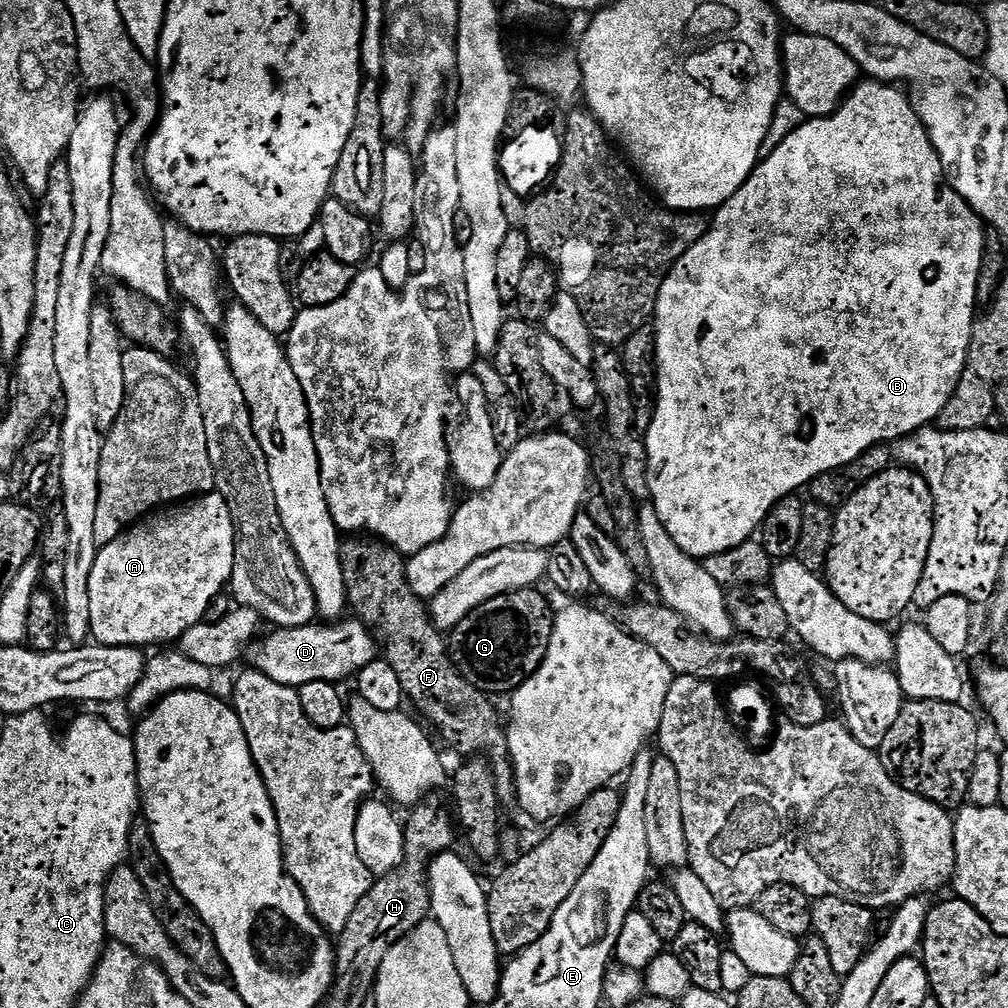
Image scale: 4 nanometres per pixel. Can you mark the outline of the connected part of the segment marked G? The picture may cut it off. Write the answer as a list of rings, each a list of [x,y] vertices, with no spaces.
[[[535,587],[514,590],[482,602],[450,632],[450,651],[456,668],[478,690],[511,694],[523,686],[546,658],[554,630],[554,608]]]

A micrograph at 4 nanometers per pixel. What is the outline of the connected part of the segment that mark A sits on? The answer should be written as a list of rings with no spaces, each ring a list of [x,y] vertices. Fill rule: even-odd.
[[[218,491],[206,492],[202,496],[194,496],[183,502],[177,502],[171,506],[165,506],[139,520],[135,524],[131,525],[123,534],[120,535],[117,540],[110,542],[109,544],[103,545],[97,551],[96,561],[94,562],[94,570],[90,570],[90,626],[92,627],[91,639],[97,644],[105,644],[106,646],[126,646],[127,648],[134,648],[137,646],[145,646],[144,644],[160,644],[156,646],[164,646],[167,640],[172,640],[172,642],[179,641],[182,634],[186,634],[186,630],[190,630],[190,626],[199,624],[203,620],[206,614],[207,608],[210,606],[214,598],[225,591],[226,585],[231,581],[232,571],[234,570],[234,550],[236,549],[236,523],[232,520],[232,515],[230,514],[230,506],[226,506],[226,498],[222,498],[222,494]]]

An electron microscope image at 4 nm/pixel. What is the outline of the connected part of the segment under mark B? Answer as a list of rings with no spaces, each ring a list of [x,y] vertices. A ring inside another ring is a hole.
[[[871,78],[857,83],[848,95],[841,100],[840,107],[835,112],[828,116],[808,118],[803,124],[799,124],[774,151],[767,153],[761,159],[747,182],[721,208],[715,209],[713,216],[716,217],[711,217],[708,233],[693,248],[686,250],[686,254],[682,254],[682,258],[672,267],[670,274],[664,280],[662,290],[658,294],[654,317],[656,330],[656,366],[654,369],[654,377],[656,376],[656,413],[652,416],[652,425],[649,426],[648,432],[646,431],[646,443],[648,445],[647,491],[652,492],[650,502],[658,510],[658,518],[662,518],[662,526],[666,526],[670,538],[674,538],[674,542],[678,542],[678,546],[687,556],[697,558],[707,558],[714,554],[722,554],[726,550],[734,550],[734,546],[742,546],[742,542],[753,539],[763,529],[764,519],[768,517],[772,507],[779,500],[785,500],[787,496],[799,493],[801,491],[799,488],[807,489],[812,480],[818,478],[818,474],[826,474],[826,470],[834,470],[838,466],[846,466],[850,462],[854,462],[854,458],[858,458],[876,444],[895,442],[901,436],[908,436],[911,432],[929,427],[933,422],[939,421],[946,402],[950,402],[950,394],[954,394],[954,386],[958,386],[958,378],[969,367],[968,347],[972,337],[974,317],[978,312],[976,287],[980,277],[980,268],[984,265],[985,225],[975,210],[946,183],[944,164],[938,159],[936,147],[930,142],[930,133],[927,128],[923,127],[918,118],[909,93],[903,87],[886,84]]]

